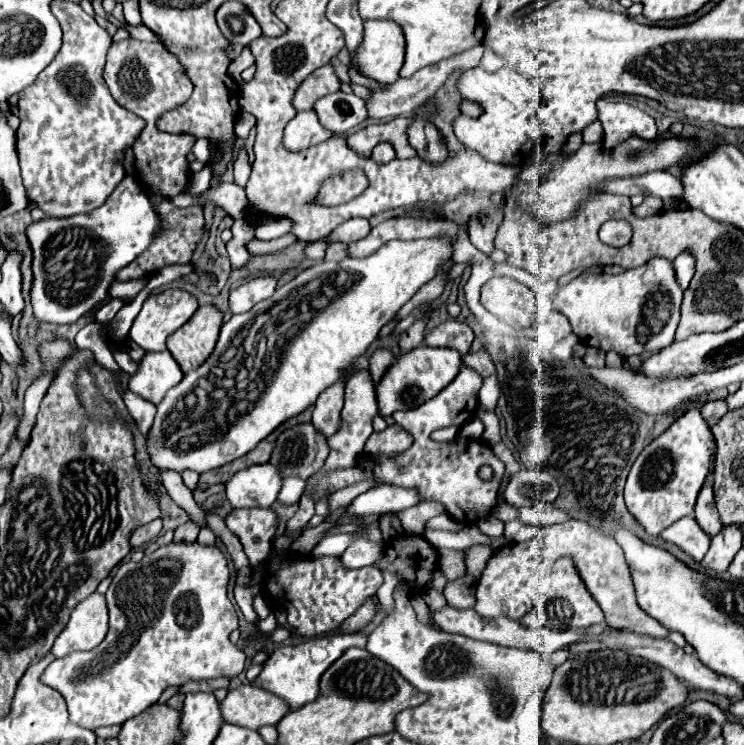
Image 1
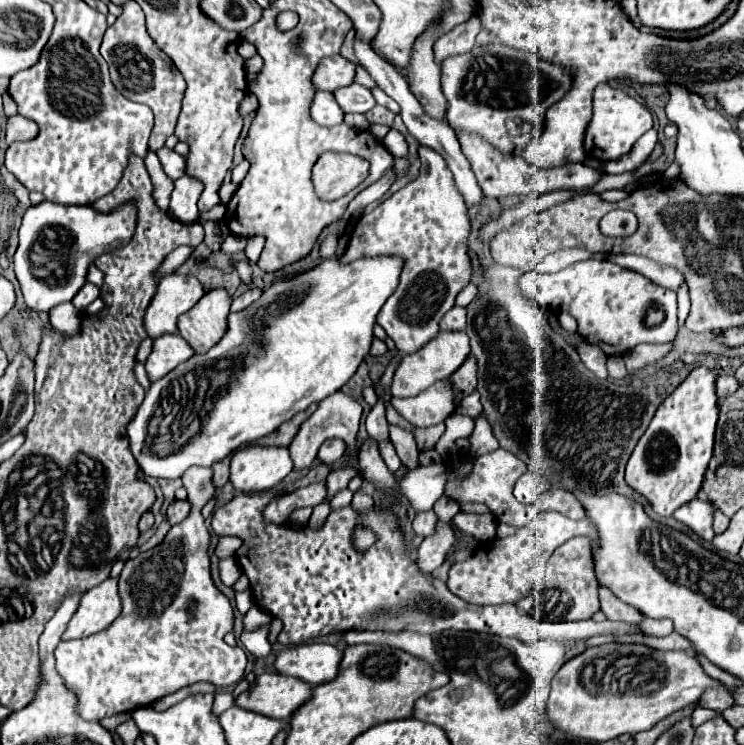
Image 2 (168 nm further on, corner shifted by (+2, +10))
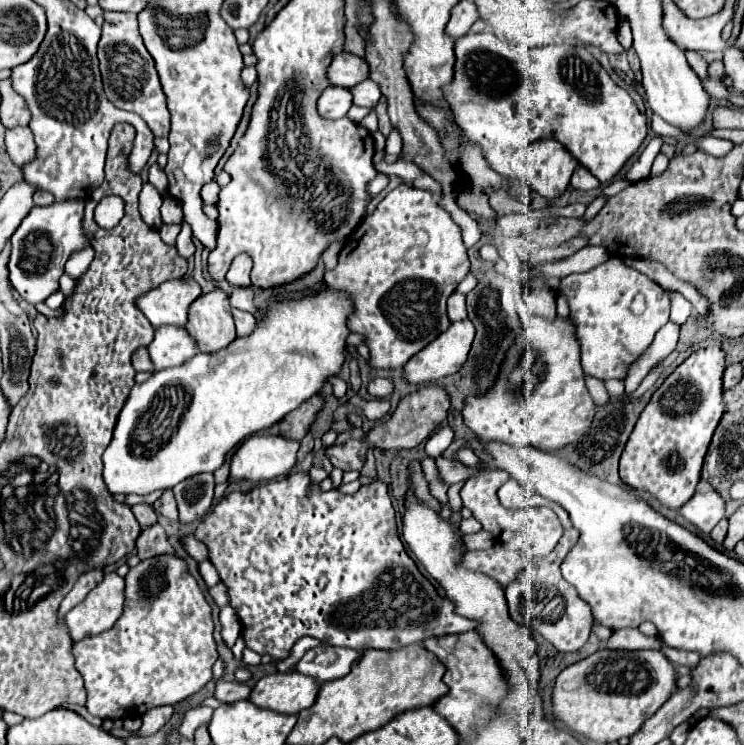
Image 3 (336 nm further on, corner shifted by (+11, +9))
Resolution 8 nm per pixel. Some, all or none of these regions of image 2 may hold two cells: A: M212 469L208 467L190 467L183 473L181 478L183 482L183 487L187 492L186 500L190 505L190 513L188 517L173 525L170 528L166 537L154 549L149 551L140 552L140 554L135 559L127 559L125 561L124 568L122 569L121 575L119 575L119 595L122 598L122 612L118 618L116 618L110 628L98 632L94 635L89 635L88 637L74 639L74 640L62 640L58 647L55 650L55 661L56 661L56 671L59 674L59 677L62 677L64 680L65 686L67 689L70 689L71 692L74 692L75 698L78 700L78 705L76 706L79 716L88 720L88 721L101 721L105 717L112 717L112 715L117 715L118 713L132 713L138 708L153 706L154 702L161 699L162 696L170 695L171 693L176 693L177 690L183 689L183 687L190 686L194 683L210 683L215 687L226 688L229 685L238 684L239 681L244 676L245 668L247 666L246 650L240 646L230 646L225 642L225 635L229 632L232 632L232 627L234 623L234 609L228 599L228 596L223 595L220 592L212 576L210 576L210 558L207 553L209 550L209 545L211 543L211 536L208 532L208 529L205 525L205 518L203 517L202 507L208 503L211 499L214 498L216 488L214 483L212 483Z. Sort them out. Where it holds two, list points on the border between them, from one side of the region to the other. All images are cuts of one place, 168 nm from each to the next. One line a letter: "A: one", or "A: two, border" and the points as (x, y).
A: one

